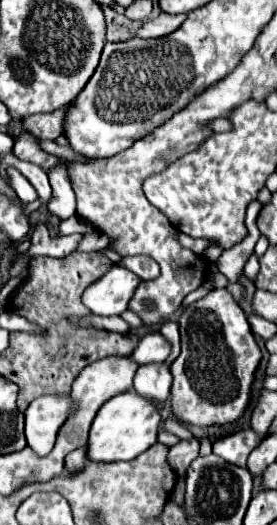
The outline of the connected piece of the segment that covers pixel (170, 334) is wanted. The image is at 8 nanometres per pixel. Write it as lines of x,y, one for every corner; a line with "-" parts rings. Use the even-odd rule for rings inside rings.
167,321
167,323
163,323
161,325
161,335
171,343
171,355
167,357
167,365
171,365
177,357
179,357
179,351
181,351
181,347
179,347
179,327
177,327
177,323
173,323
173,321

